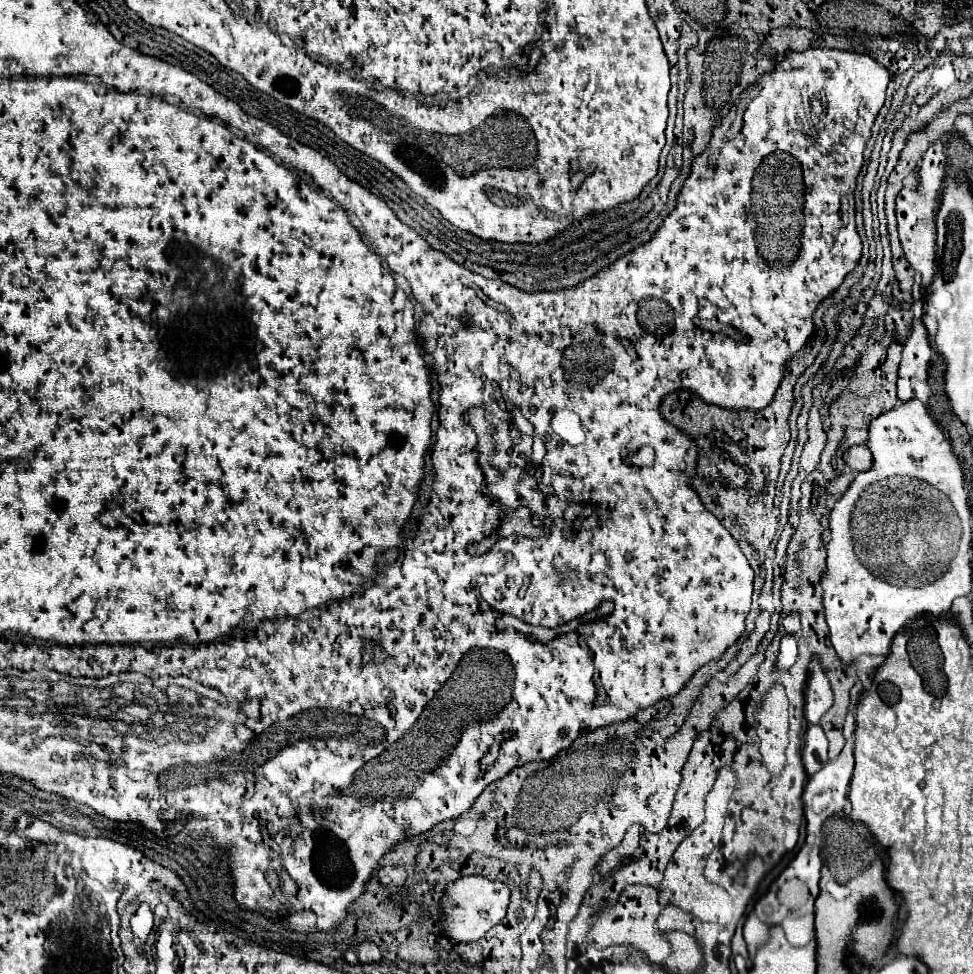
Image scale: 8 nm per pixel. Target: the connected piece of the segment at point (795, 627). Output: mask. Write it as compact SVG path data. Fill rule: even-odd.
M791 612L789 616L783 618L783 628L787 634L797 634L801 630L801 622L799 622L799 614Z

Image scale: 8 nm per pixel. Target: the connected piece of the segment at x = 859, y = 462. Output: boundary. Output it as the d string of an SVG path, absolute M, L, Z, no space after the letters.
M853 446L847 450L845 454L845 462L851 470L855 472L865 472L871 468L871 450L867 450L867 446Z

